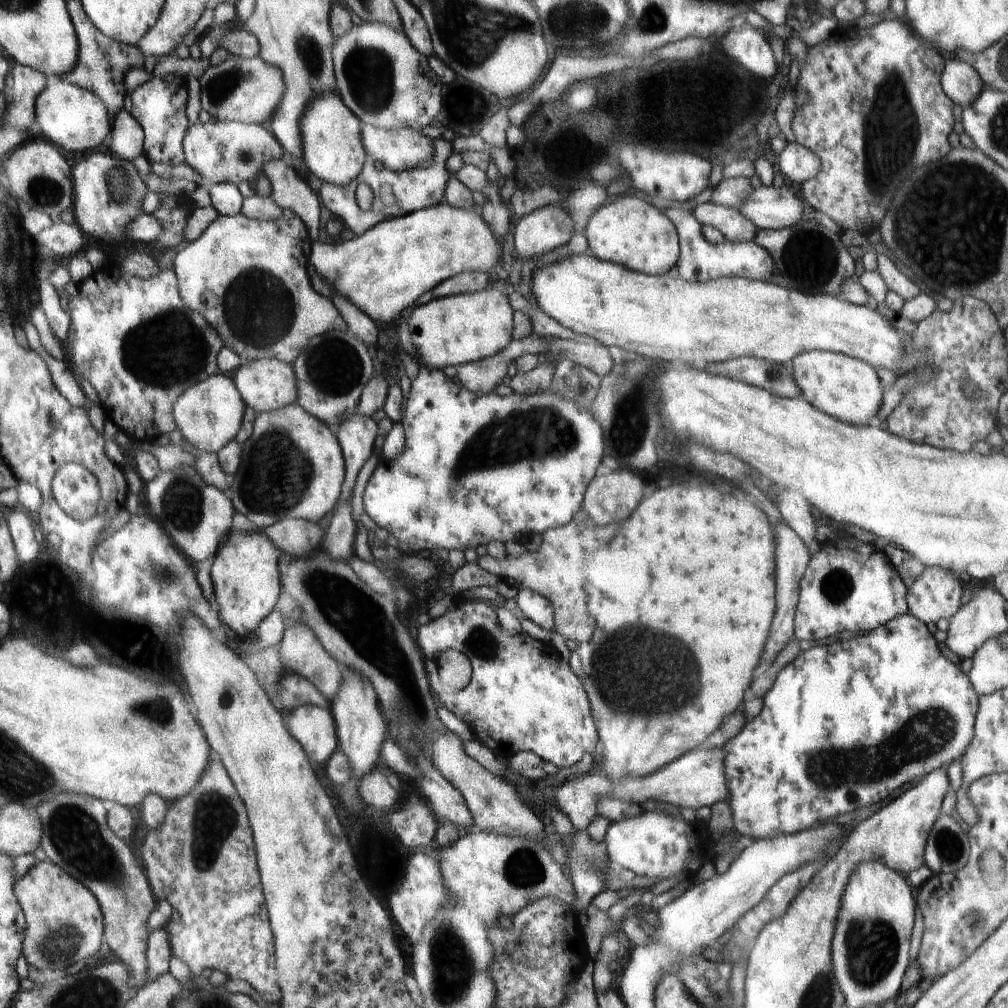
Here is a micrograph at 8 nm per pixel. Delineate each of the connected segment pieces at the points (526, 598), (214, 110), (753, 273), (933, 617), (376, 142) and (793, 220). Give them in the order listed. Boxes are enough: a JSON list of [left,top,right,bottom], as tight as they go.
[[515,589,555,631],[200,55,287,125],[670,211,774,282],[909,567,962,624],[363,123,435,172],[738,185,802,229]]

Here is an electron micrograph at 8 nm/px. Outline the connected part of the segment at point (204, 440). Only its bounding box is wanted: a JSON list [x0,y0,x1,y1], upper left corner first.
[175,372,246,454]

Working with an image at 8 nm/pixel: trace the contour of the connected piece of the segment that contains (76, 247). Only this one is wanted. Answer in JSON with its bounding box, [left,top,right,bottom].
[36,222,86,256]

